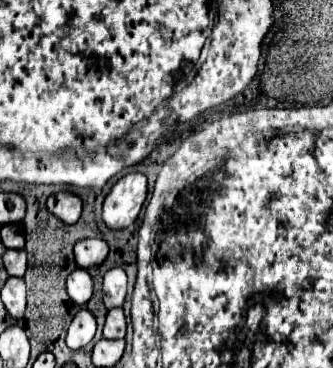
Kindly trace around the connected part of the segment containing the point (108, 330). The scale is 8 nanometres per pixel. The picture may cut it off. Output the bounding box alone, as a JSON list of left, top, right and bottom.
[104,308,126,340]

